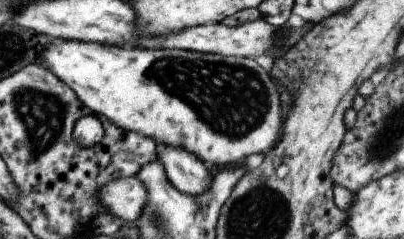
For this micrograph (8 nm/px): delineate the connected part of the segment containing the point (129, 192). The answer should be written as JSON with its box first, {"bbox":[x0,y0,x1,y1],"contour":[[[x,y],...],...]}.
{"bbox":[96,176,148,223],"contour":[[[136,176],[116,178],[115,181],[104,184],[96,198],[100,206],[108,210],[108,214],[128,223],[140,218],[144,202],[148,202],[148,190]]]}

